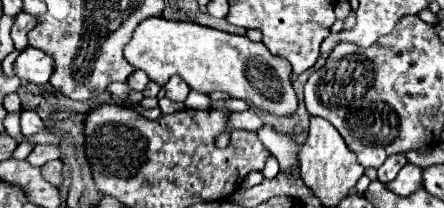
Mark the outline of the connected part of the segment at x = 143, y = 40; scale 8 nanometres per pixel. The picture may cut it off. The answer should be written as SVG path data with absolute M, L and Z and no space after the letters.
M148 18L134 30L124 56L136 70L144 70L148 78L160 86L164 86L170 76L178 74L196 92L226 92L230 98L240 98L248 102L250 108L278 118L298 110L288 60L272 56L262 42L252 42L248 36L226 34L192 22Z

